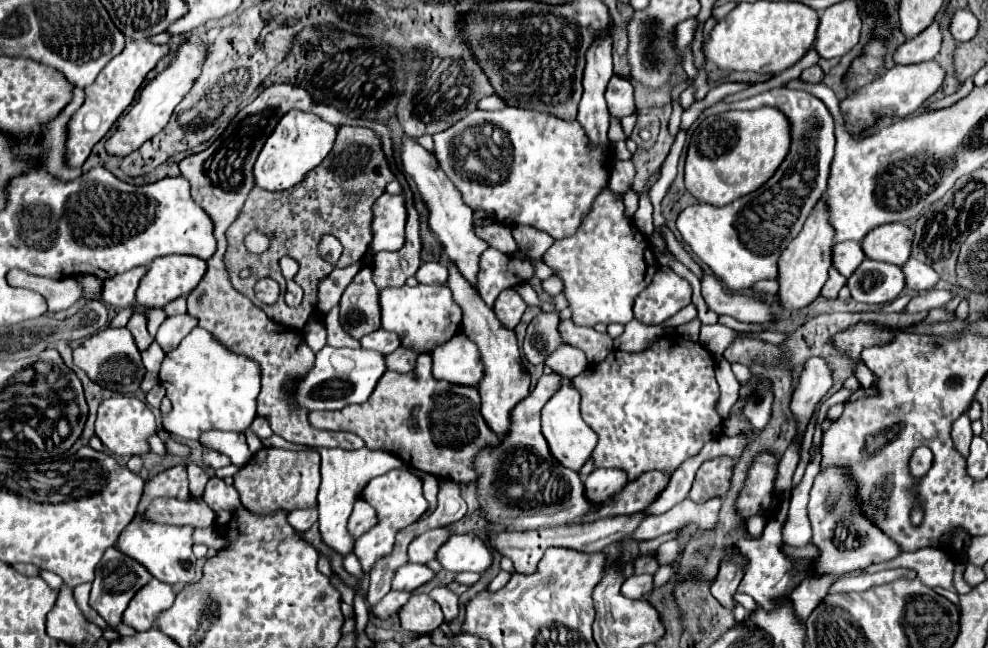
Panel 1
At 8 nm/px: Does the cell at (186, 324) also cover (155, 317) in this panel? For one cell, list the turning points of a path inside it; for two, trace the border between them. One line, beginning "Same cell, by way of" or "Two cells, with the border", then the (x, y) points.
Two cells, with the border (155, 337), (158, 328), (160, 327), (160, 324), (162, 324), (162, 322), (164, 322), (164, 320), (167, 317)

